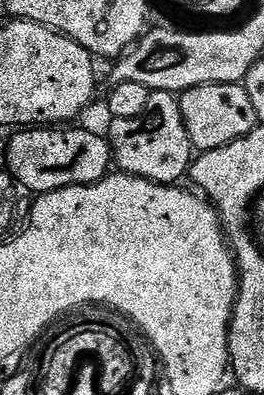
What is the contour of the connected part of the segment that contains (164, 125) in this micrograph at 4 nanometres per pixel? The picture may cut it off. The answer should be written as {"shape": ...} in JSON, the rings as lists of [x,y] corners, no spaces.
{"shape":[[[151,92],[141,115],[133,115],[133,119],[114,119],[110,124],[105,136],[111,143],[113,165],[118,172],[149,179],[158,185],[174,185],[188,176],[193,150],[176,94]]]}

